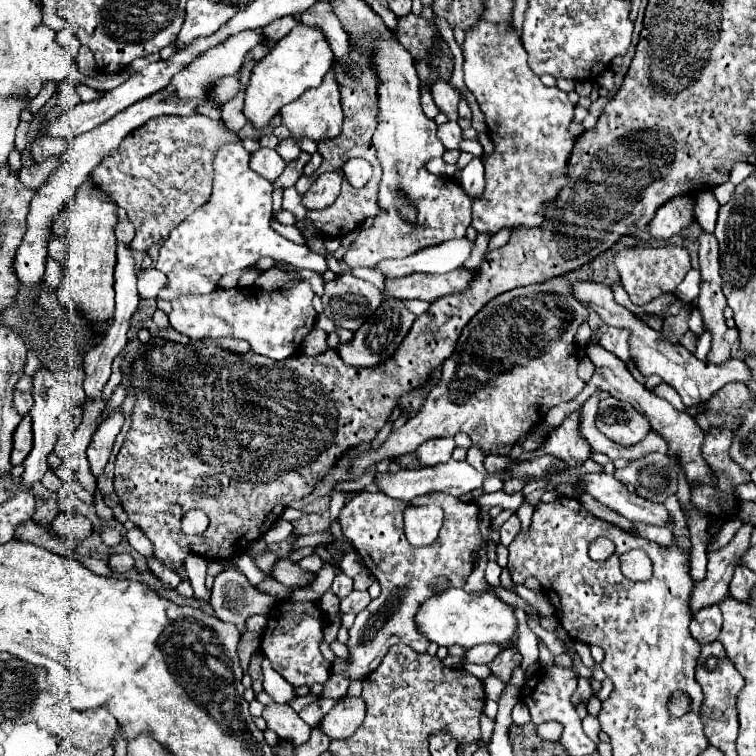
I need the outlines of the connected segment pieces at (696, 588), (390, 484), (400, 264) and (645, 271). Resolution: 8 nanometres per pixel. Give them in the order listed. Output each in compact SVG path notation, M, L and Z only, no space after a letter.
M743 521L741 529L735 533L735 537L721 547L719 551L707 553L707 575L703 581L697 581L693 585L693 591L689 595L689 611L695 615L699 609L717 605L727 597L729 581L733 577L733 569L737 565L737 557L749 549L749 537L753 531L753 523Z
M449 459L447 463L441 463L437 467L429 467L429 469L401 469L401 471L387 471L387 473L377 473L375 475L375 485L379 487L381 493L385 493L387 497L393 497L393 499L401 499L401 501L411 501L413 497L419 497L419 495L425 495L425 493L449 493L453 497L459 497L459 495L465 495L477 487L483 485L483 475L479 471L475 471L469 463L459 463L459 461L453 461Z
M463 237L461 241L445 241L441 245L421 249L409 257L397 259L397 261L381 261L377 269L385 277L399 277L405 271L427 271L427 273L449 273L457 267L461 267L467 257L471 255L475 243L467 241Z
M663 247L663 249L625 249L619 251L615 257L615 265L621 273L621 285L629 293L629 299L635 305L645 305L651 299L671 293L685 277L685 273L691 269L689 253L683 247Z

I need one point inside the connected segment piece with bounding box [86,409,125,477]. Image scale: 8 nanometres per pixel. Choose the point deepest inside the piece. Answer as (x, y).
(99, 451)

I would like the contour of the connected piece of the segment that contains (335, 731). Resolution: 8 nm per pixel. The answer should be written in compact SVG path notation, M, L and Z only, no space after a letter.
M345 697L335 703L335 707L323 717L321 727L331 739L345 739L361 727L365 717L365 701L361 697Z

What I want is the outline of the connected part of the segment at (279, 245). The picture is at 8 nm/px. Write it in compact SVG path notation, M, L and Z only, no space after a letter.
M225 143L213 159L211 197L203 207L185 217L161 245L155 267L167 275L167 283L157 299L175 301L181 295L211 293L225 273L251 267L261 257L273 257L277 263L285 261L295 269L325 273L327 261L321 255L309 251L307 245L287 241L271 229L271 191L271 183L251 171L249 151L245 151L243 143Z

